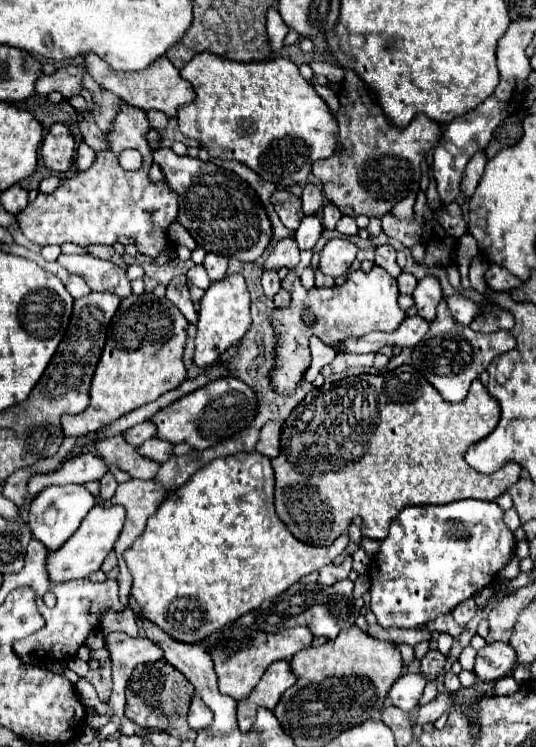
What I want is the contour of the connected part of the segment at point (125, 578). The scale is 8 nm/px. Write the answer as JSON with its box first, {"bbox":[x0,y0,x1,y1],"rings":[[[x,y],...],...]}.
{"bbox":[102,480,166,608],"rings":[[[130,480],[130,482],[126,482],[126,484],[120,484],[118,490],[116,490],[116,494],[114,494],[110,500],[102,502],[102,506],[108,506],[108,508],[110,508],[110,506],[124,506],[124,508],[126,508],[126,524],[124,524],[122,532],[114,544],[119,569],[118,584],[120,584],[120,602],[122,602],[124,608],[128,608],[130,572],[126,570],[123,553],[135,542],[138,536],[144,532],[144,526],[146,526],[148,516],[152,516],[152,514],[156,512],[156,508],[160,506],[160,502],[162,502],[164,498],[166,498],[166,494],[162,494],[162,486],[160,486],[160,484],[156,484],[156,482],[152,482],[152,480]]]}

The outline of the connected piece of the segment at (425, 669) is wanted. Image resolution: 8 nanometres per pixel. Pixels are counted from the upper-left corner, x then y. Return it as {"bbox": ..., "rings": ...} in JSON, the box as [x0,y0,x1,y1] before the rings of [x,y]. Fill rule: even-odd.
{"bbox":[422,650,446,680],"rings":[[[430,650],[430,652],[422,658],[422,674],[424,674],[428,680],[436,680],[436,678],[442,674],[444,664],[446,664],[446,656],[440,654],[438,650]]]}

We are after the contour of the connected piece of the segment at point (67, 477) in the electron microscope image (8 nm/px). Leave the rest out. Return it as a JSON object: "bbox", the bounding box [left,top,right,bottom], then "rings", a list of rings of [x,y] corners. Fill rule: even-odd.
{"bbox":[20,452,108,520],"rings":[[[86,452],[78,458],[68,460],[66,464],[62,464],[58,470],[54,470],[50,474],[36,474],[28,482],[26,504],[20,506],[24,520],[26,520],[26,506],[30,504],[30,498],[34,494],[38,494],[38,490],[44,490],[46,486],[52,486],[52,484],[86,484],[92,480],[100,480],[106,472],[108,472],[108,464],[102,458],[98,458],[96,454]]]}

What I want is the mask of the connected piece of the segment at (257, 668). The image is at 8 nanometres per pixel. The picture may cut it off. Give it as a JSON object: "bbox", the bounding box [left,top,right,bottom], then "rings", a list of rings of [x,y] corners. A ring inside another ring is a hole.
{"bbox":[210,626,312,702],"rings":[[[298,626],[294,630],[282,630],[276,634],[266,634],[260,630],[252,630],[242,638],[232,638],[232,636],[222,636],[214,648],[210,648],[210,658],[214,662],[214,672],[218,676],[218,688],[222,690],[222,694],[232,696],[236,702],[246,698],[254,686],[258,684],[258,680],[262,678],[262,674],[266,672],[266,668],[276,662],[276,660],[290,660],[296,652],[308,648],[312,644],[312,634],[310,630],[306,630],[306,626]]]}

